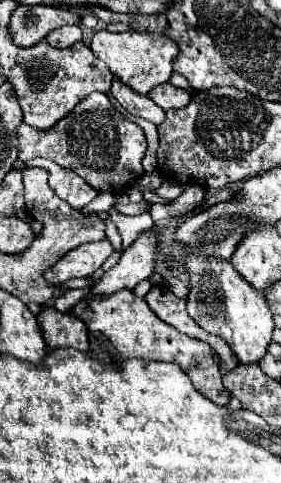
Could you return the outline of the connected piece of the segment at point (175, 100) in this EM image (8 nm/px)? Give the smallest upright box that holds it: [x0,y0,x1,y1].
[148,83,192,111]

